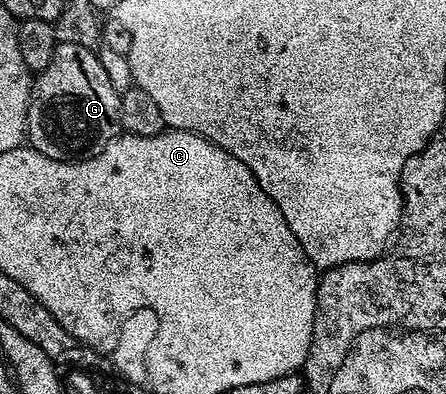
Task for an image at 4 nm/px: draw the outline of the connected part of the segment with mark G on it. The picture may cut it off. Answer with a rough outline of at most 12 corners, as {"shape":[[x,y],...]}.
{"shape":[[57,45],[28,102],[27,145],[93,158],[121,133],[96,50]]}

